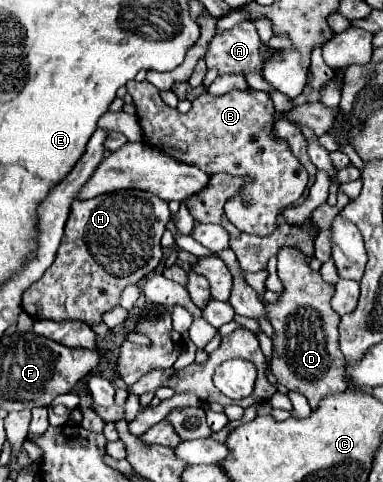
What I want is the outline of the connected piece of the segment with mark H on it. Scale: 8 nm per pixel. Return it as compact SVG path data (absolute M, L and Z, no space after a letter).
M126 189L76 203L54 263L24 291L22 309L32 319L100 325L102 315L118 305L124 287L146 279L160 265L160 237L168 219L168 203L150 191Z

